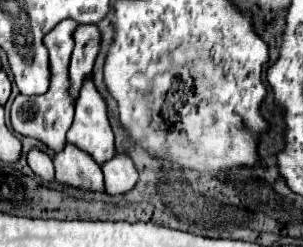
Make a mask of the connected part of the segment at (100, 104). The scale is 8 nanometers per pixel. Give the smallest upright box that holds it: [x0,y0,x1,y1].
[66,76,116,164]

